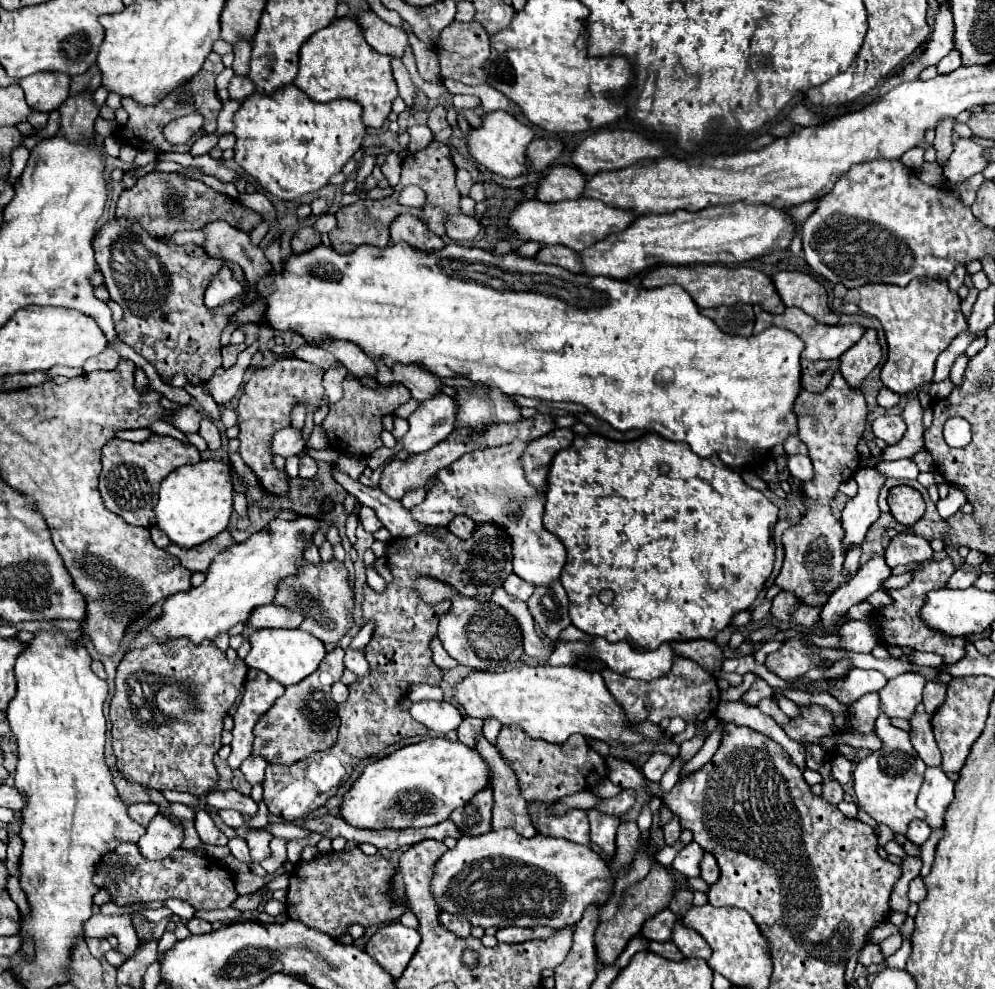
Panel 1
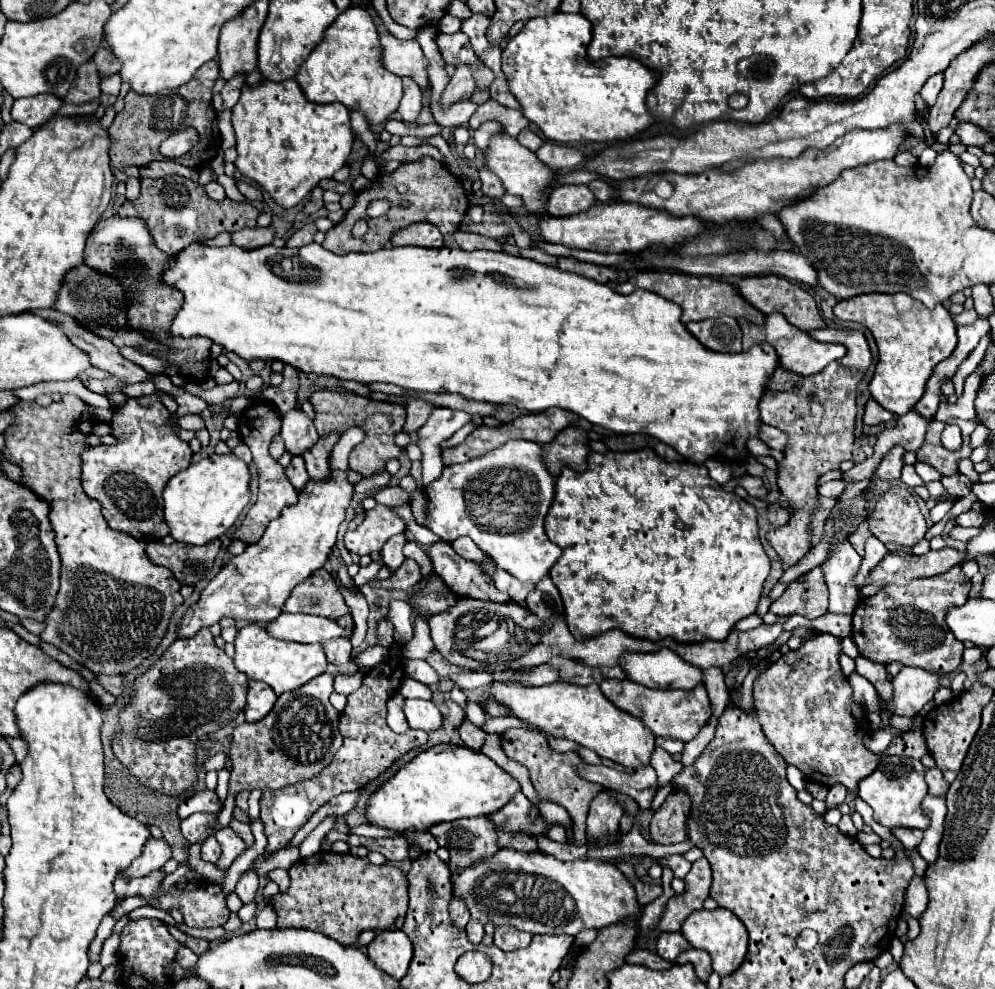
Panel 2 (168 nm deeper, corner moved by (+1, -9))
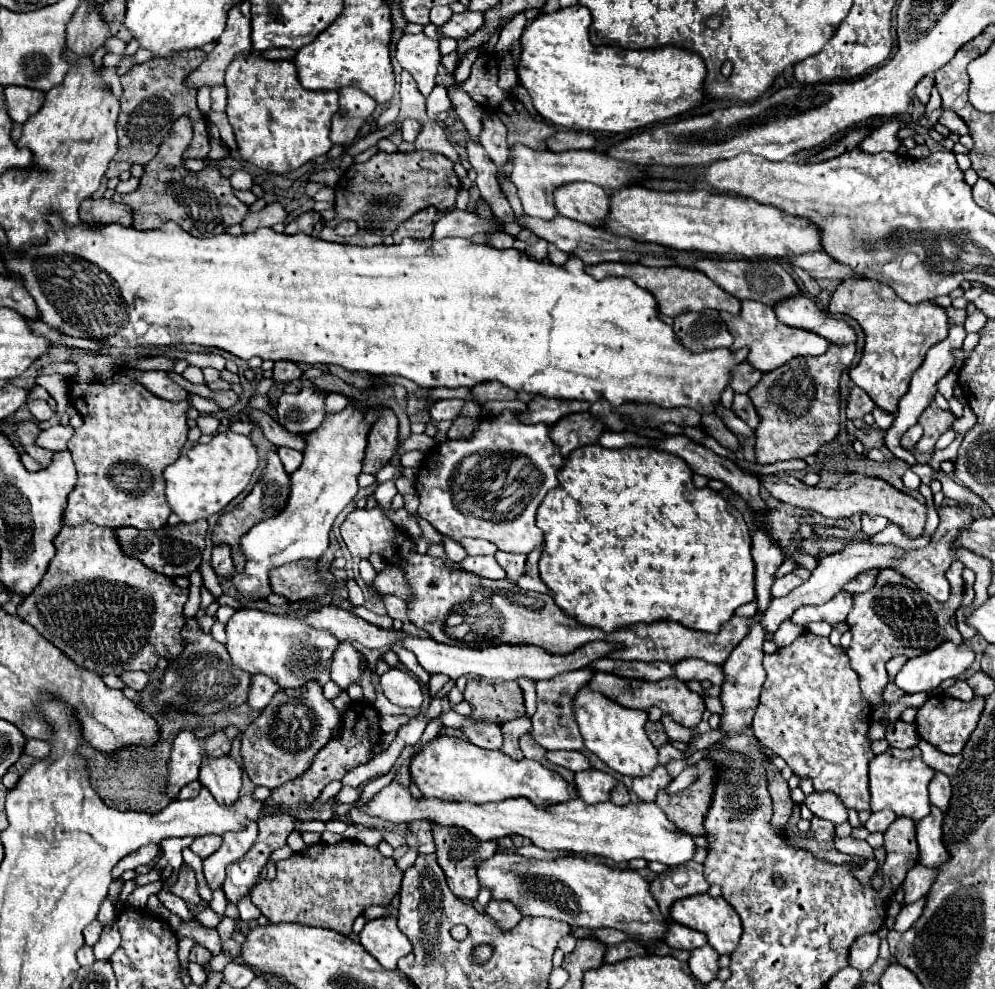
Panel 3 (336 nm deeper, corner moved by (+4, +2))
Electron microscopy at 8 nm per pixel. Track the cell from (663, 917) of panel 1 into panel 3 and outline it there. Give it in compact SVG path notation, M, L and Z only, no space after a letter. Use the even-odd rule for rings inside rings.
M672 921L670 927L668 927L668 931L666 931L666 935L664 935L664 943L668 947L672 947L672 949L692 951L692 949L696 949L696 947L700 947L700 945L706 943L706 935Z

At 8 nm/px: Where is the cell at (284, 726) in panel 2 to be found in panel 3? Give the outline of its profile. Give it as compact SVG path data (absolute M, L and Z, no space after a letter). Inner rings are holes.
M308 681L308 685L300 689L280 689L266 709L242 731L242 767L254 785L264 785L268 789L280 787L312 765L318 749L332 739L332 731L338 723L340 711L324 697L318 681Z

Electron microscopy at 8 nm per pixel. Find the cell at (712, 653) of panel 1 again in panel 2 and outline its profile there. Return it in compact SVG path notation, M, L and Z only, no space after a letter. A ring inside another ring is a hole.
M709 668L705 670L705 688L709 692L709 700L711 700L711 710L713 716L719 718L729 702L729 690L723 682L723 672L719 668Z

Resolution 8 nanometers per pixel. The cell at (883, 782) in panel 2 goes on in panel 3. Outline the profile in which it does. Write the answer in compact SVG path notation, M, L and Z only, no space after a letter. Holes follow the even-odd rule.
M888 747L888 751L876 755L870 761L870 809L882 811L892 809L898 817L912 817L912 821L920 821L930 813L930 801L928 801L928 783L934 777L934 769L928 767L918 747L910 749L894 749Z

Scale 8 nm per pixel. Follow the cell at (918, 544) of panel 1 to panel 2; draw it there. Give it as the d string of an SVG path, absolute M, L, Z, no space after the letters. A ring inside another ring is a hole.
M943 548L939 552L929 550L923 556L905 554L905 552L891 552L871 570L871 574L863 582L863 586L875 584L875 582L909 584L915 578L945 574L953 566L959 566L967 560L969 560L969 556L955 550L955 548Z

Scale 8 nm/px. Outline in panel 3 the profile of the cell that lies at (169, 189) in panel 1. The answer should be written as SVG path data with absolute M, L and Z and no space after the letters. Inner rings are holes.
M180 117L172 125L170 137L160 145L158 155L144 165L144 175L140 177L140 187L134 193L120 195L114 193L116 203L124 203L134 211L134 229L148 231L158 229L164 221L178 223L184 231L196 237L212 237L224 233L226 227L234 223L242 223L248 213L248 205L234 197L228 177L220 175L218 169L202 169L192 173L182 165L182 153L192 139L192 123L188 117Z

